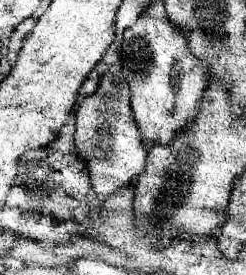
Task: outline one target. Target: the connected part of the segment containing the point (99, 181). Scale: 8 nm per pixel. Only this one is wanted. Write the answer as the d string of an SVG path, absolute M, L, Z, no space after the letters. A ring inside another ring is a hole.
M108 76L102 78L98 90L76 106L74 142L78 156L86 162L92 190L100 202L108 200L108 196L118 192L122 186L130 186L144 172L148 152L132 120L128 86L118 86Z

